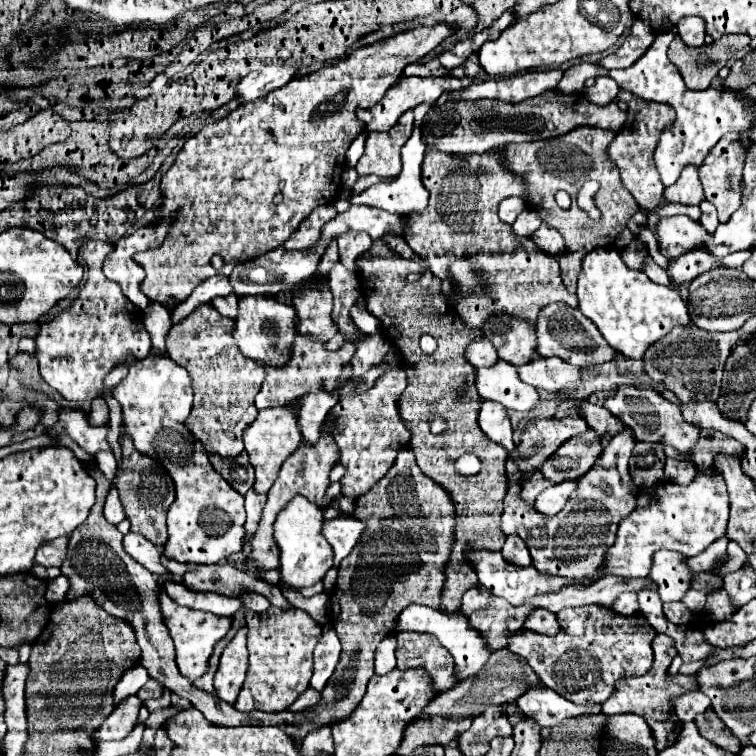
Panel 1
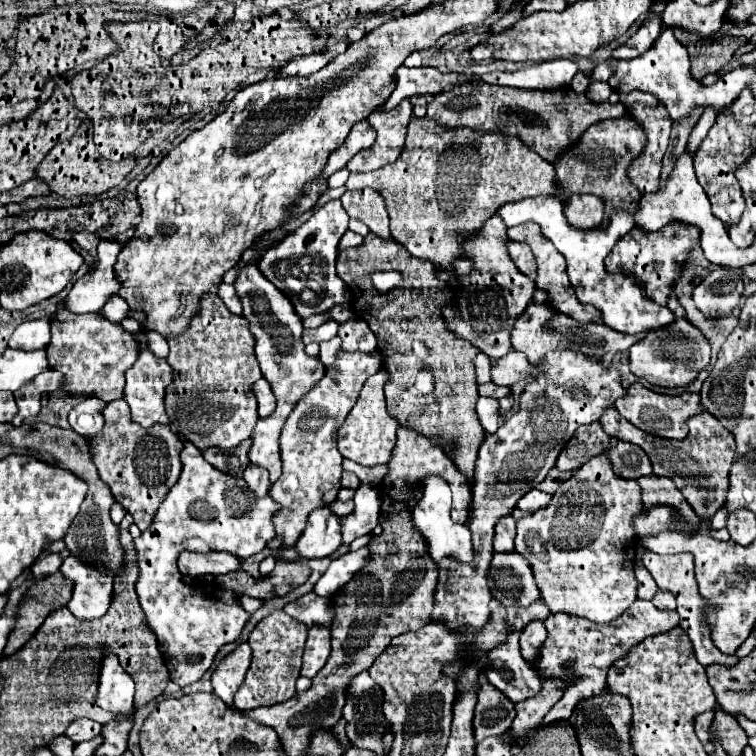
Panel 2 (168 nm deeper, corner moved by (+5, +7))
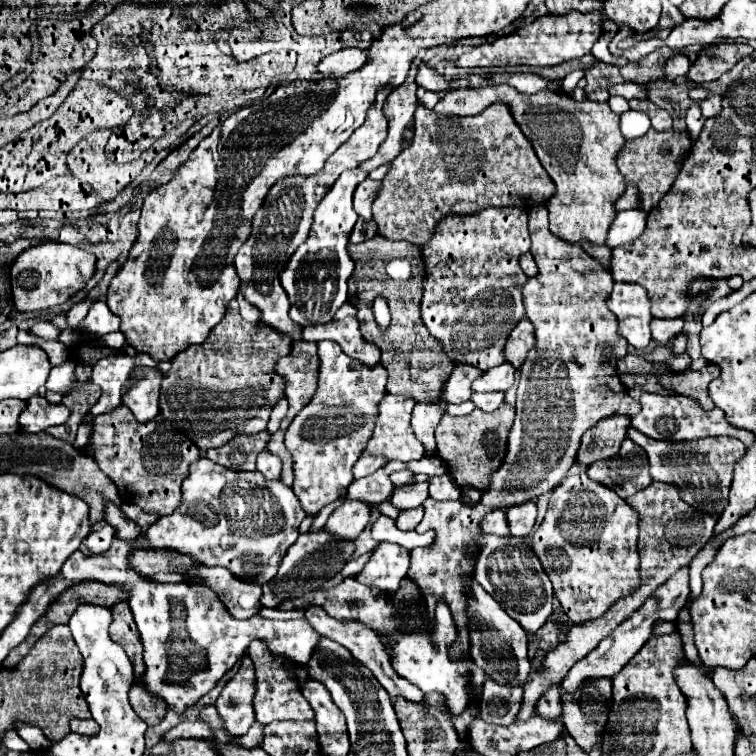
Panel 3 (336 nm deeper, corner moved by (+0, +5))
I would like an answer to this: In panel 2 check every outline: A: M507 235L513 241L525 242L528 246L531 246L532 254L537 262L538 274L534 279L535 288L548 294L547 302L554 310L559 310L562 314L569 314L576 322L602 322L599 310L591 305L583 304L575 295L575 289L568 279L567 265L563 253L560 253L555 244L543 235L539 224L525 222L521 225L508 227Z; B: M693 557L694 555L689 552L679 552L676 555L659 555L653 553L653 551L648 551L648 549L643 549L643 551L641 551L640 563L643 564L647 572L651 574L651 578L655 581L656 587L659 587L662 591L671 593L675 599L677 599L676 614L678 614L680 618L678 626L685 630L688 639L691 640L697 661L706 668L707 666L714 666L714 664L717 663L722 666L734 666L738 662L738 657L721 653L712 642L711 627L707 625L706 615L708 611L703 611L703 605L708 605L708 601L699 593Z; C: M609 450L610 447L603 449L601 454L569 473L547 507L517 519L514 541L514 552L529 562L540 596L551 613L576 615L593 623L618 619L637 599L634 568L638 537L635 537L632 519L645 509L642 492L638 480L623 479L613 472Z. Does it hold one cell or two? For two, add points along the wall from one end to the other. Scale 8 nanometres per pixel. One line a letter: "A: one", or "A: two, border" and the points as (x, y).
A: one
B: one
C: one

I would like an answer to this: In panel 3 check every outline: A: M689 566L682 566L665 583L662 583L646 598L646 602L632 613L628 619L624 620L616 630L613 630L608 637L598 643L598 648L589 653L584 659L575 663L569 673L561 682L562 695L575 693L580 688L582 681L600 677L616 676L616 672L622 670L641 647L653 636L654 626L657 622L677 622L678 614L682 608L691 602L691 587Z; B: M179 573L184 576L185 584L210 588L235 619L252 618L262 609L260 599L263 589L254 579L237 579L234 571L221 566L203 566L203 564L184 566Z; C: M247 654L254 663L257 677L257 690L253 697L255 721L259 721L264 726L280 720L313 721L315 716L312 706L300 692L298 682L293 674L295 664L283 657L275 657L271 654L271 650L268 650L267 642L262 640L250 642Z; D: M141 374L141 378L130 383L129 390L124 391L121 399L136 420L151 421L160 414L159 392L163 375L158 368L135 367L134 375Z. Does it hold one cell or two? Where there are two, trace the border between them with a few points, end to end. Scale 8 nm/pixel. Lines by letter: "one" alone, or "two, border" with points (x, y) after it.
A: one
B: one
C: one
D: one

